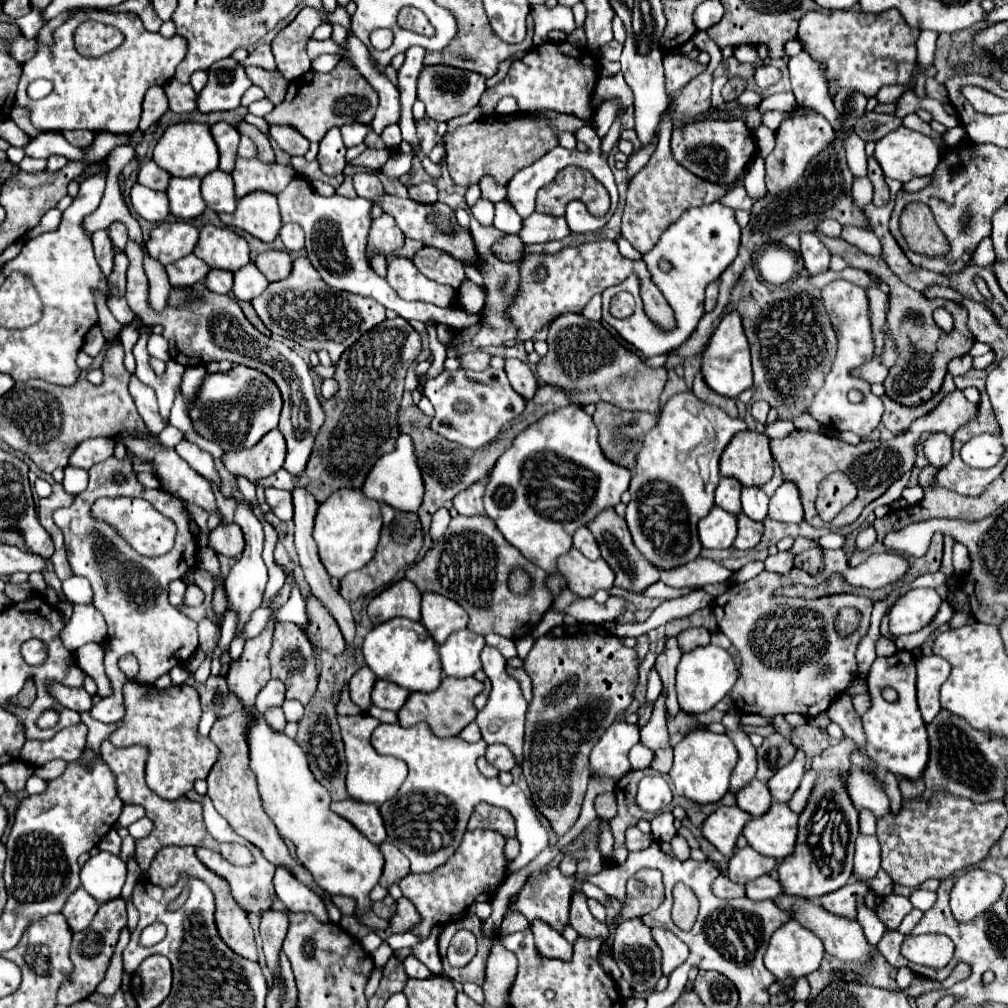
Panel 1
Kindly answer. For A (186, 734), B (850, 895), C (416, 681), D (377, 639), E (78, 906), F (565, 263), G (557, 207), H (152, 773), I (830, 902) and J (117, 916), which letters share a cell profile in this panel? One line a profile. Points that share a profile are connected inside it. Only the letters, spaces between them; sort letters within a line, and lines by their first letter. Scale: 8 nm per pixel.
A H
B I
C D
E
F
G
J

